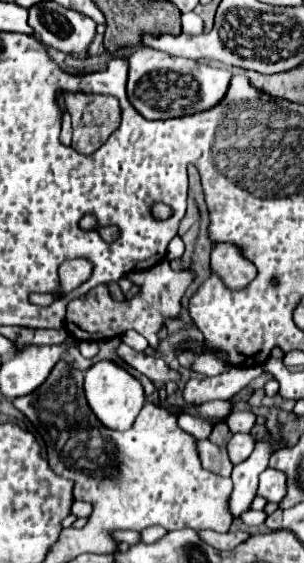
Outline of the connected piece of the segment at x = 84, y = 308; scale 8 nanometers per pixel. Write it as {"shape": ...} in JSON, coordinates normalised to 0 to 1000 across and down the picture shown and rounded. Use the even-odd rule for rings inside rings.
{"shape":[[[536,460],[526,467],[477,478],[474,481],[434,481],[421,494],[447,506],[461,506],[461,524],[421,535],[375,535],[355,506],[322,506],[296,513],[283,524],[230,535],[224,556],[217,556],[217,581],[257,577],[270,591],[283,591],[309,606],[368,602],[401,595],[421,584],[447,584],[461,595],[487,602],[500,616],[513,616],[513,577],[539,574],[539,563],[586,563],[592,560],[592,531],[618,506],[638,499],[645,485],[625,478],[605,478],[592,485],[566,481],[559,464]],[[230,574],[230,577],[224,577]]]}

